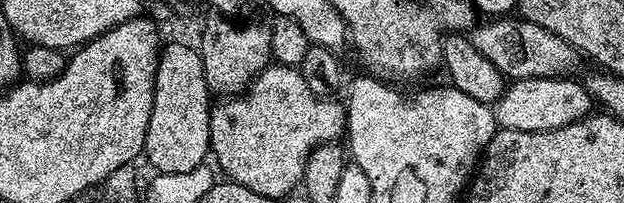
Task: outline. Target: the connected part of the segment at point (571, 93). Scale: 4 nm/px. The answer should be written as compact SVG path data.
M549 76L548 78L528 78L527 80L513 81L492 107L498 128L524 130L525 132L547 132L548 130L556 130L560 126L568 126L572 122L581 120L583 116L591 115L590 104L592 105L592 98L586 93L586 87L583 83L578 81L577 84L574 78Z

